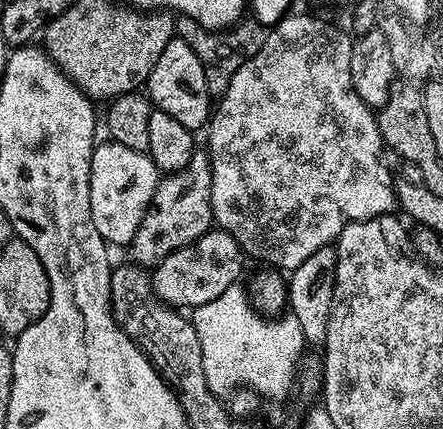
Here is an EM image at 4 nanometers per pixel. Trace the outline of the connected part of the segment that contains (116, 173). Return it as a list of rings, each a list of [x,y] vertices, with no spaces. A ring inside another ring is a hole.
[[[114,141],[106,142],[96,142],[93,149],[89,173],[89,209],[97,233],[101,233],[107,244],[115,246],[116,243],[126,248],[133,241],[137,225],[141,225],[141,217],[145,217],[153,201],[161,172],[146,151],[129,149],[129,145]]]

